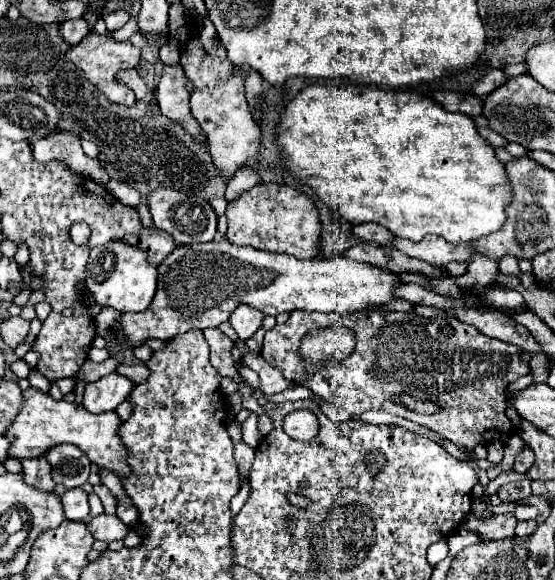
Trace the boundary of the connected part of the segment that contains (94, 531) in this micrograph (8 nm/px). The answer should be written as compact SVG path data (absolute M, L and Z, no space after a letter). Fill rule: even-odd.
M107 513L91 517L85 525L87 525L87 531L95 539L101 539L107 543L111 543L115 539L123 539L127 535L127 525L121 523L115 515L107 515Z

